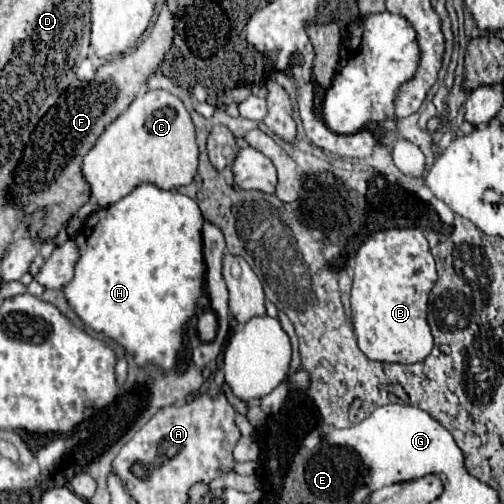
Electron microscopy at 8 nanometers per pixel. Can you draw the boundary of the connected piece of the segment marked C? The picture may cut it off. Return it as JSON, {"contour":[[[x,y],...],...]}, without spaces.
{"contour":[[[146,90],[104,130],[94,148],[84,156],[82,172],[90,184],[92,198],[102,208],[106,208],[108,204],[114,204],[116,200],[128,196],[128,192],[132,192],[140,184],[152,184],[160,190],[172,190],[190,184],[198,172],[198,154],[196,128],[190,112],[186,110],[186,104],[168,90]]]}

